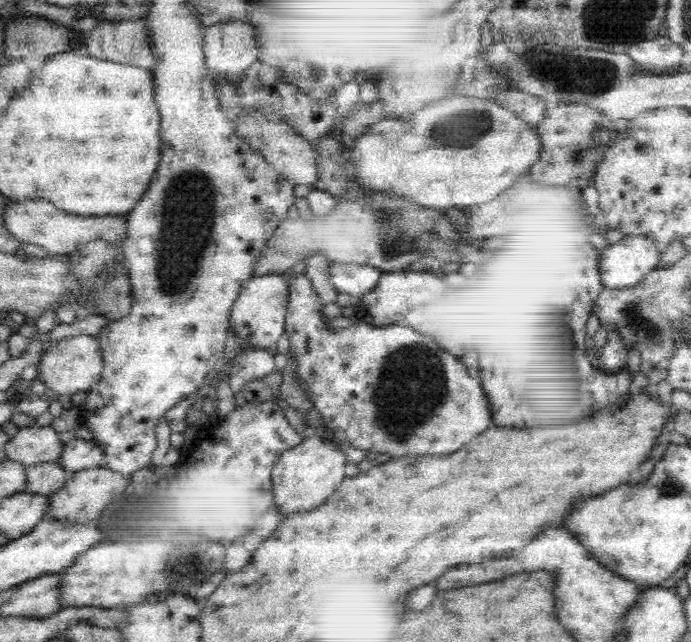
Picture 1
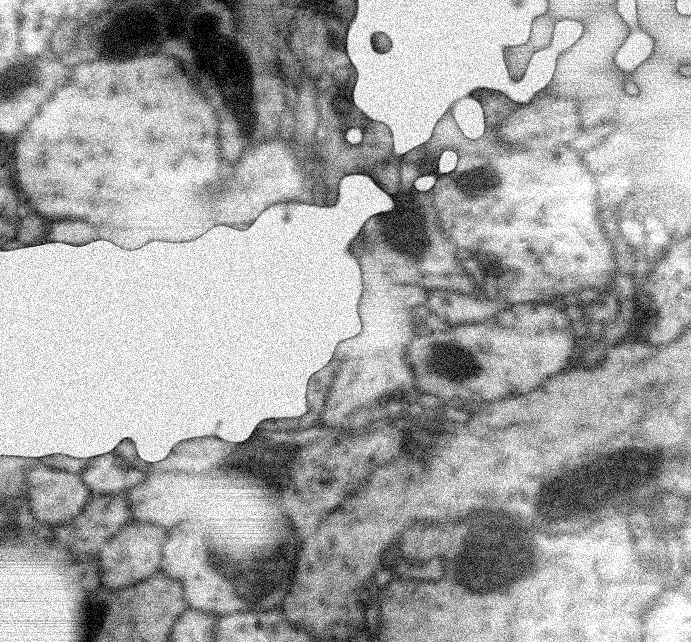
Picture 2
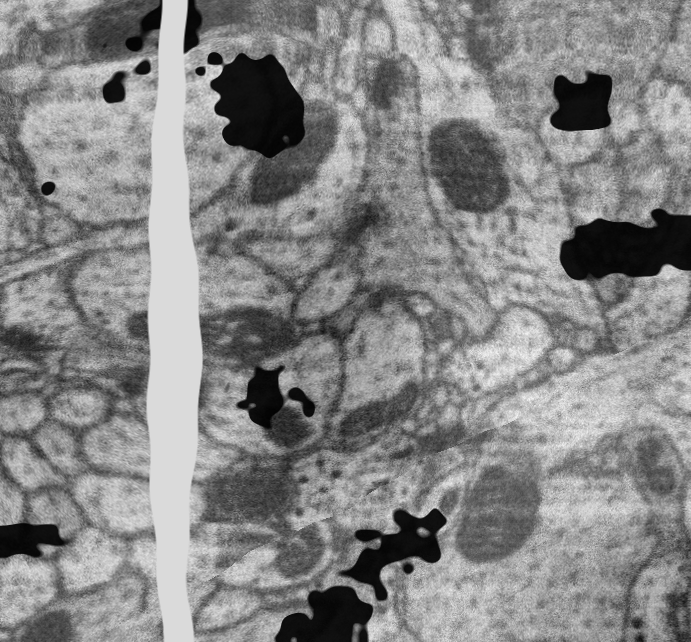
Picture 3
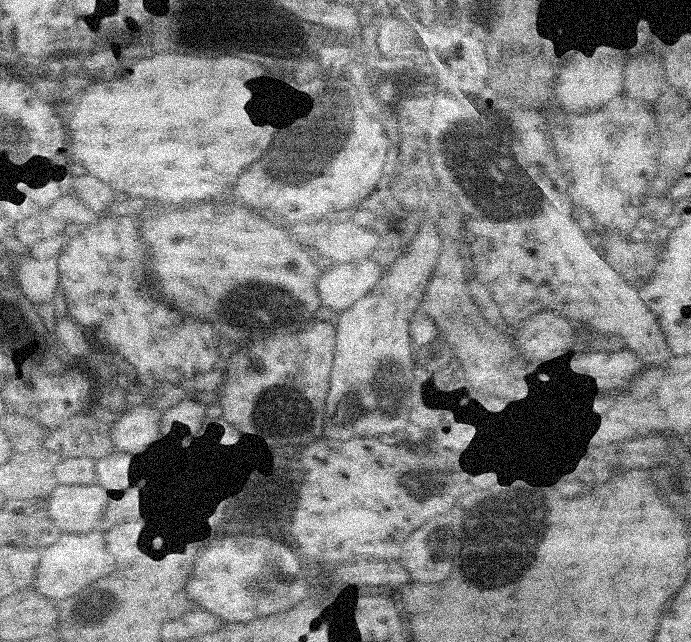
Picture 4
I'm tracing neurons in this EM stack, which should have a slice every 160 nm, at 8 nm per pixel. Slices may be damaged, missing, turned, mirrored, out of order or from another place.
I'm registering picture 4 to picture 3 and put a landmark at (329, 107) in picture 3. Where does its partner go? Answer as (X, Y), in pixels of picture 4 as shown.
(330, 117)

